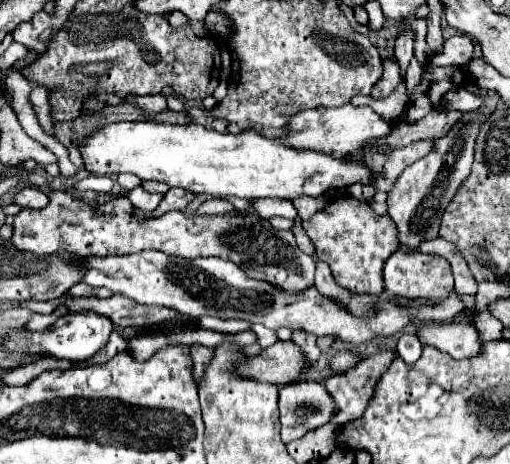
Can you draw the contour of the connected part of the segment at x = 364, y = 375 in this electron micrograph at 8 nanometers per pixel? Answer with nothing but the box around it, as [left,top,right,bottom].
[323,351,399,425]

